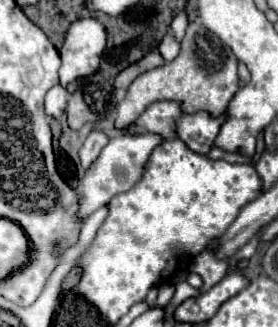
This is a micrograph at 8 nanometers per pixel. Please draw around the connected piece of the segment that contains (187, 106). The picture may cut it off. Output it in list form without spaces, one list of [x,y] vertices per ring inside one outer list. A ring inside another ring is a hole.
[[[190,22],[186,28],[186,34],[184,34],[178,58],[164,64],[162,68],[154,68],[154,70],[140,74],[130,84],[126,98],[118,104],[118,116],[116,116],[114,126],[118,130],[128,128],[128,124],[134,124],[138,120],[140,112],[144,112],[144,108],[148,108],[148,104],[154,104],[160,100],[180,102],[180,106],[184,108],[186,114],[208,112],[210,116],[220,116],[220,112],[224,112],[224,108],[228,106],[228,102],[240,88],[236,68],[238,68],[238,60],[232,54],[232,50],[216,34],[208,32],[208,28],[204,28],[204,24]]]

